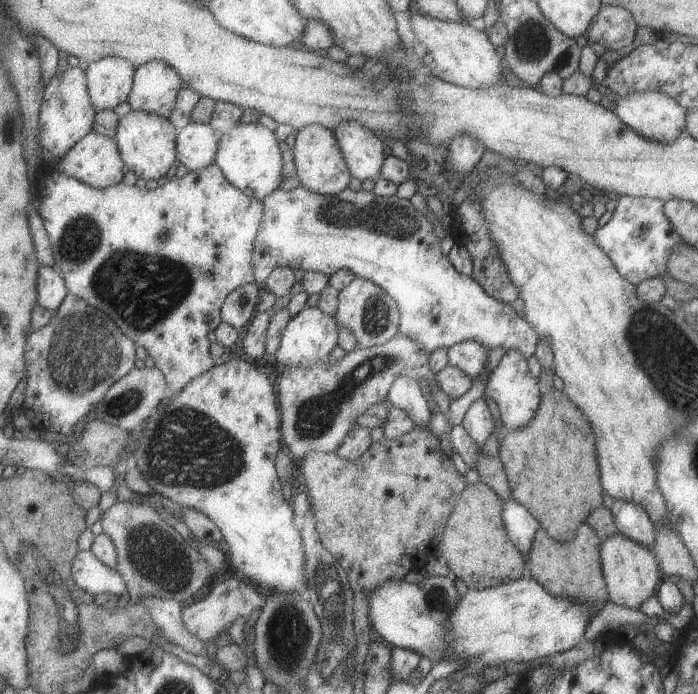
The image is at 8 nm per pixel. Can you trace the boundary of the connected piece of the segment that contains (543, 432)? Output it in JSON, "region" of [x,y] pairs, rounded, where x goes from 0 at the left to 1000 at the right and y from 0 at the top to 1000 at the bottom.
{"region":[[[778,530],[771,543],[775,579],[766,599],[752,617],[723,621],[713,634],[713,659],[729,692],[732,716],[749,726],[778,758],[778,764],[798,781],[821,778],[830,755],[841,749],[841,744],[862,728],[864,703],[858,695],[858,671],[850,654],[850,622],[837,597],[807,568],[792,556],[794,536],[791,530]]]}

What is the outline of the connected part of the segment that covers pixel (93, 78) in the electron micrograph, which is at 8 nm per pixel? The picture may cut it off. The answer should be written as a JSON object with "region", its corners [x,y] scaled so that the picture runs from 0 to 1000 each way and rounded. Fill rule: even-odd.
{"region":[[[155,81],[123,99],[128,135],[140,160],[162,159],[186,140],[196,97],[179,82]]]}

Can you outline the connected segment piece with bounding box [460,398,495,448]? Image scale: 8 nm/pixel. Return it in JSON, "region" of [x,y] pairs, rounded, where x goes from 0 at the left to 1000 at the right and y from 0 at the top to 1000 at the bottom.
{"region":[[[685,573],[665,592],[659,612],[666,622],[682,637],[686,646],[708,620],[708,605],[701,595],[701,588],[695,584],[696,578]]]}

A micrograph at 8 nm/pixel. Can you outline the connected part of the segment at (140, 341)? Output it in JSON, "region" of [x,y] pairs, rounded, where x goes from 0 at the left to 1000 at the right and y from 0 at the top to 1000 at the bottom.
{"region":[[[311,236],[288,245],[271,246],[271,251],[262,256],[245,254],[238,267],[222,269],[218,274],[212,274],[209,269],[199,271],[195,267],[182,267],[176,262],[159,271],[140,272],[79,242],[67,248],[62,254],[62,259],[64,259],[67,268],[64,268],[64,280],[62,280],[62,288],[59,288],[56,308],[72,344],[73,360],[80,375],[79,382],[92,398],[96,415],[102,422],[119,429],[136,444],[152,450],[196,499],[203,499],[211,504],[211,509],[219,516],[222,527],[238,539],[242,559],[232,582],[239,582],[274,549],[309,527],[308,520],[302,516],[302,507],[299,507],[299,501],[302,501],[299,478],[309,477],[319,467],[317,445],[330,422],[347,412],[368,406],[362,366],[380,310],[375,288],[354,282],[348,274],[330,262],[330,258],[324,255],[324,251]]]}

